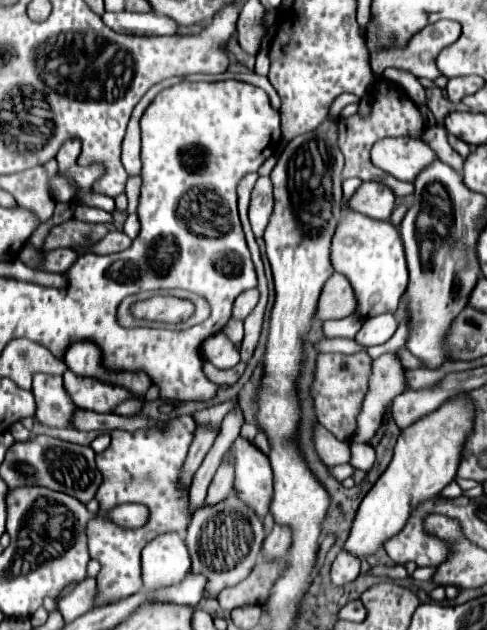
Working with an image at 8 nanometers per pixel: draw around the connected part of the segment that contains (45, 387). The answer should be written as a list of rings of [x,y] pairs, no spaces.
[[[34,375],[32,393],[36,397],[36,421],[48,427],[74,429],[72,419],[78,407],[68,399],[60,375]]]

